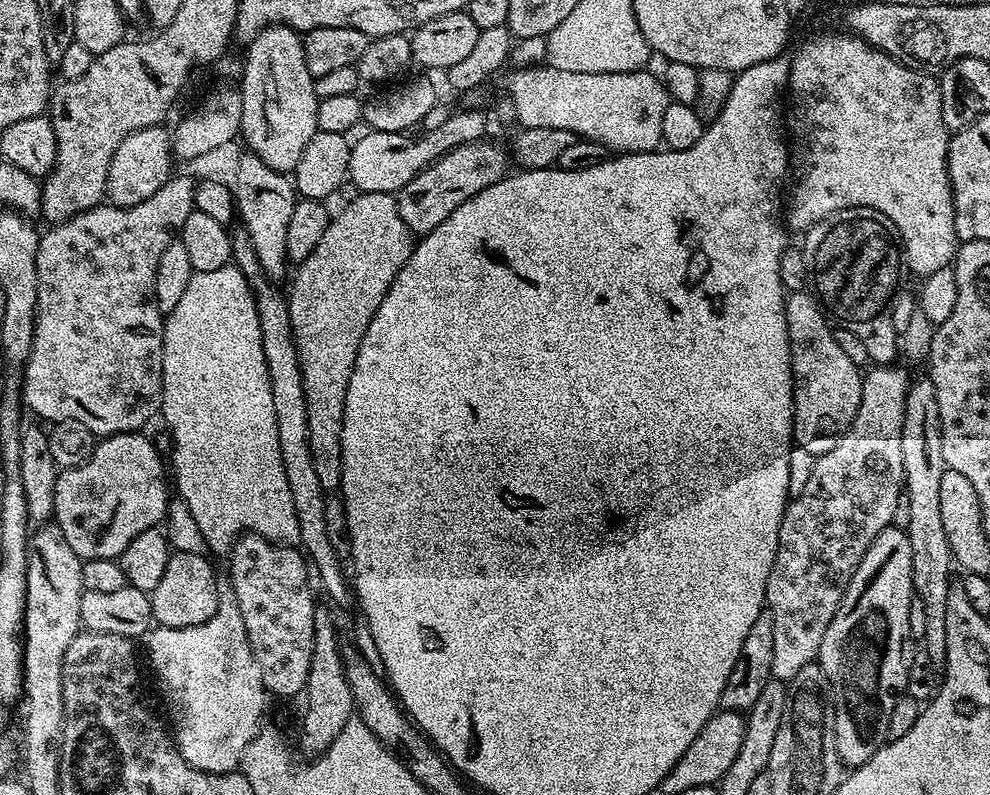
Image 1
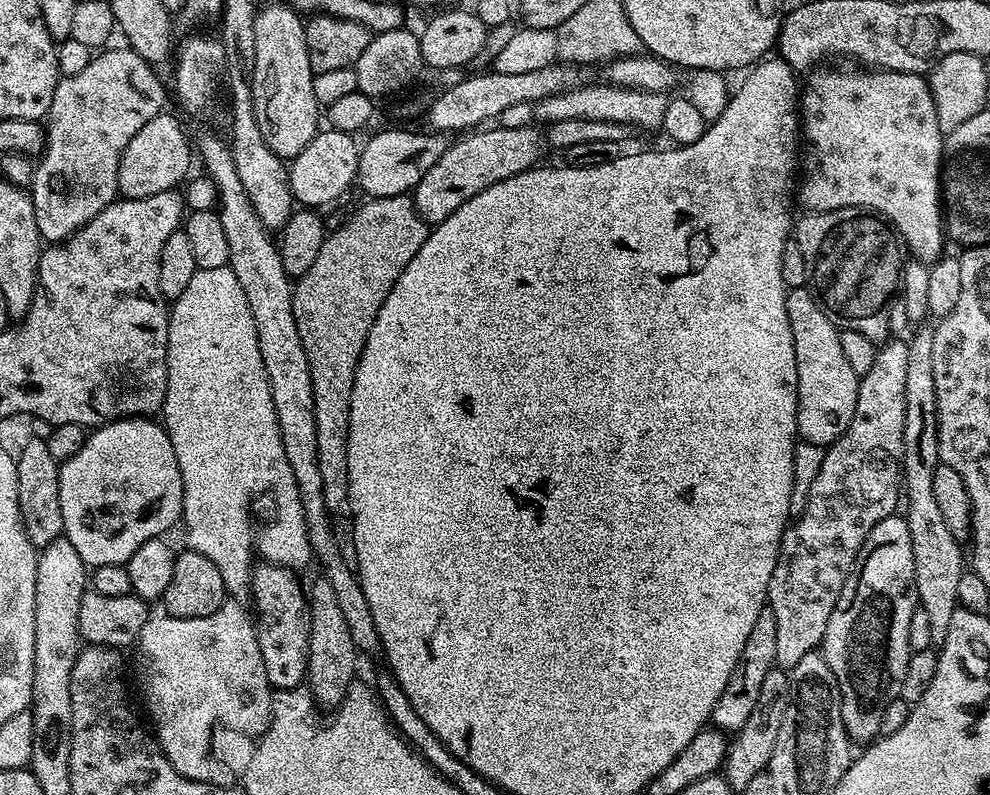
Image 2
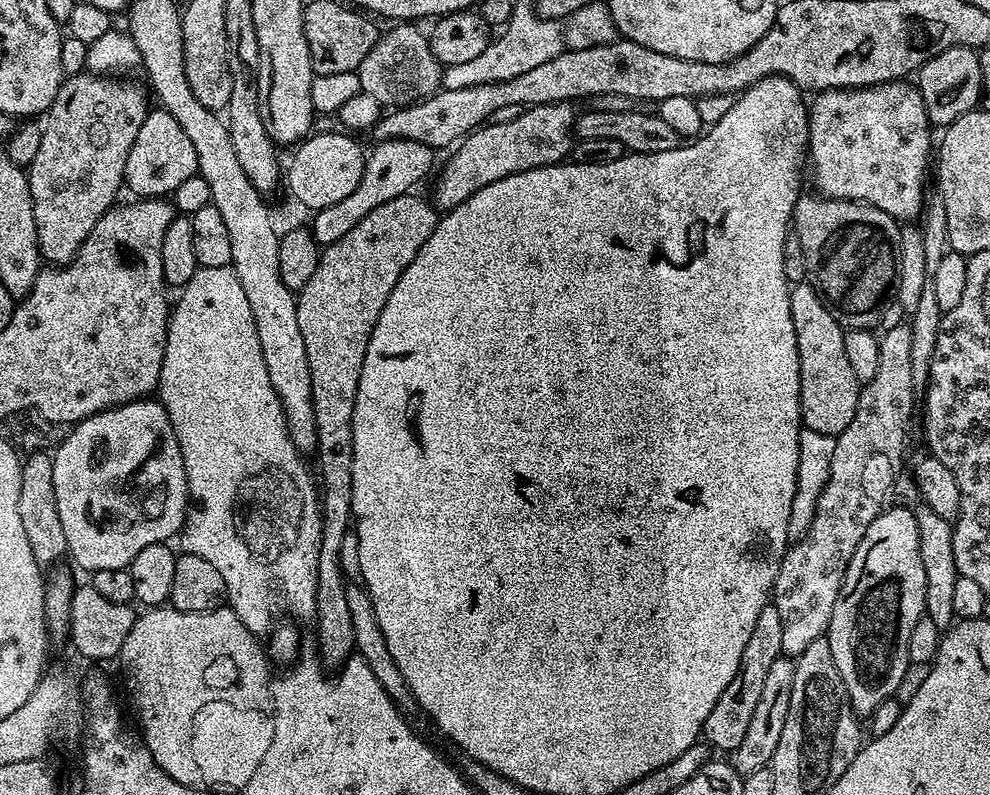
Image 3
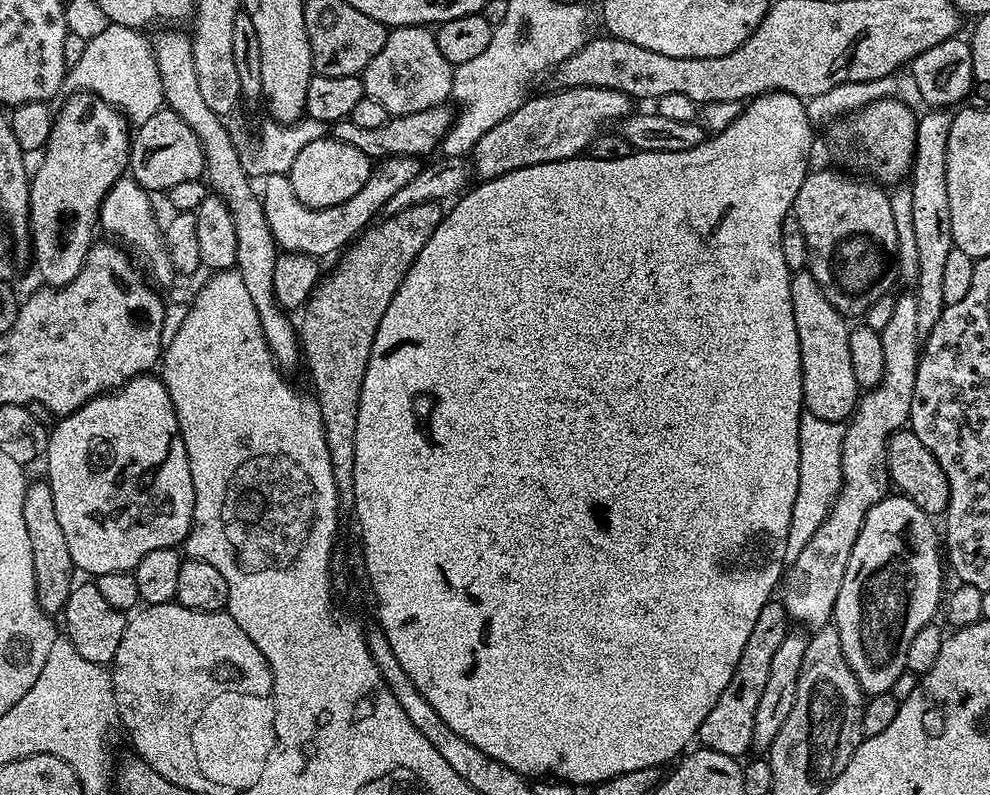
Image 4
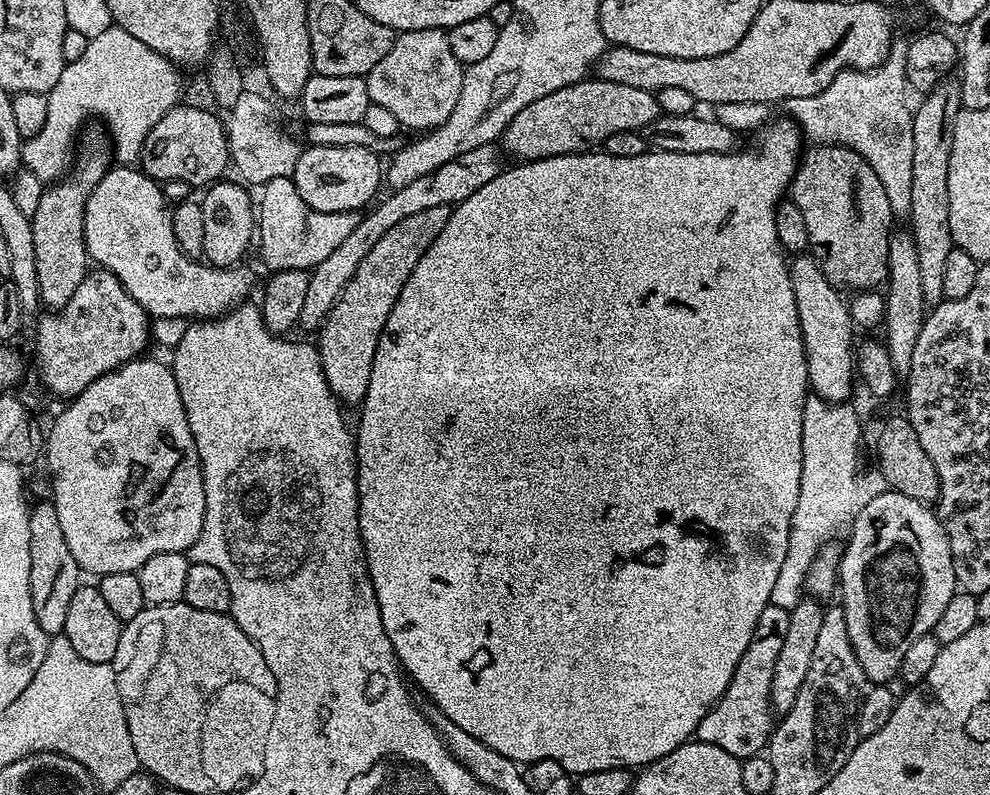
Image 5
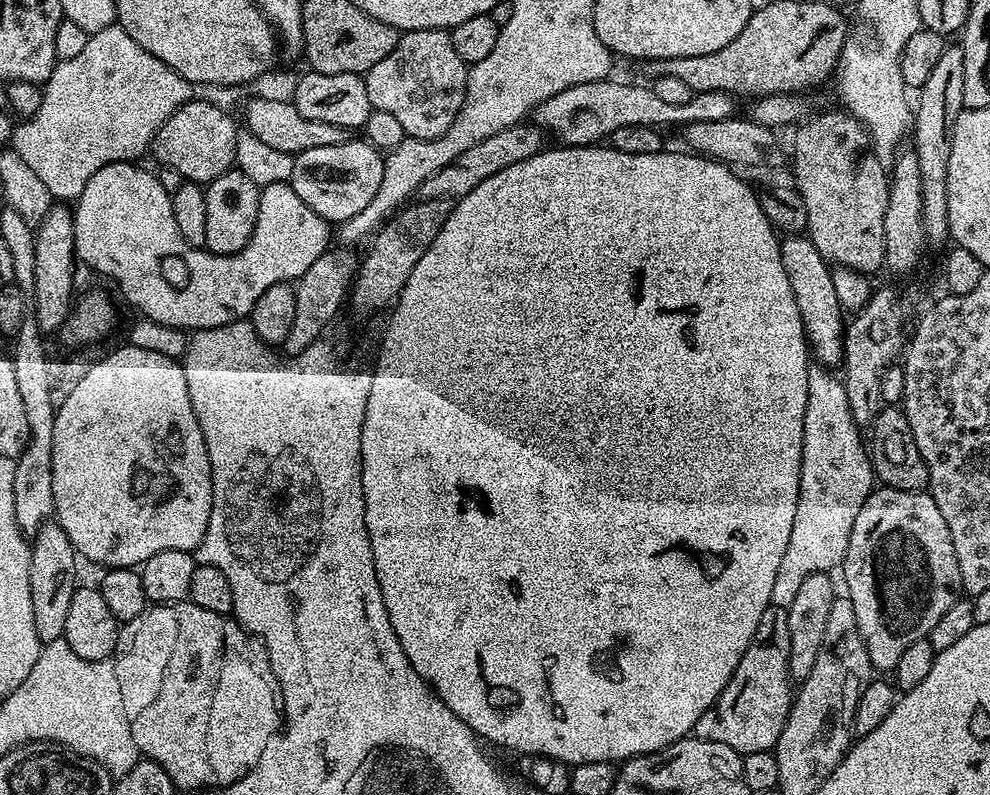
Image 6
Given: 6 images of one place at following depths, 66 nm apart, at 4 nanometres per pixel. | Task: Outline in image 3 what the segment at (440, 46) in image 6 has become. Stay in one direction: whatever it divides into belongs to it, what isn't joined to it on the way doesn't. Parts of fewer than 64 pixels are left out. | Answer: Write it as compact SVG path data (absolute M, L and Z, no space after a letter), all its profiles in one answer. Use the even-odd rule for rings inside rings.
M396 22L392 28L381 31L374 42L374 50L362 58L358 69L360 74L360 90L370 94L370 98L378 98L382 106L407 106L424 100L437 91L442 84L442 65L434 58L434 50L430 50L430 42L425 33L416 29L412 22Z

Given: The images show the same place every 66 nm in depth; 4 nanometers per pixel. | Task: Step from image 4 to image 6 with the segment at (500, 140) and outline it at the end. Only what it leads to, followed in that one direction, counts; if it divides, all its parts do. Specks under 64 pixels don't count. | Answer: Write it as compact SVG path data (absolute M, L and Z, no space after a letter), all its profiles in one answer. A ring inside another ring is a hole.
M617 78L582 82L554 94L538 105L534 113L534 124L545 133L553 132L564 146L596 146L607 141L621 126L650 126L663 129L663 124L685 126L696 122L715 122L737 115L737 101L731 92L697 92L690 102L673 106L658 99L658 94L647 84L623 84Z

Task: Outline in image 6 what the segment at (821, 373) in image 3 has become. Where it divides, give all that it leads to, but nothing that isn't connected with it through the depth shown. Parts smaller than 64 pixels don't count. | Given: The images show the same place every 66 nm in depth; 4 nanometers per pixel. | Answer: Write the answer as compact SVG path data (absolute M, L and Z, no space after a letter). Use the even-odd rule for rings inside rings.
M792 234L780 240L780 253L782 254L782 266L786 266L786 278L790 278L790 290L794 290L800 317L804 323L804 335L807 336L810 352L821 365L839 365L844 359L844 334L846 331L846 312L841 308L834 283L831 278L833 269L827 260L818 254L814 242L804 234Z

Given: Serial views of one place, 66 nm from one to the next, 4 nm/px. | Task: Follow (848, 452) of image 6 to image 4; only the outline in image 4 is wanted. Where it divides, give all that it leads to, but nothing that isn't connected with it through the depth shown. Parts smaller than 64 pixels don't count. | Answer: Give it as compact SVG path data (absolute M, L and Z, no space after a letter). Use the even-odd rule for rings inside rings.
M803 413L799 422L799 472L798 491L794 498L794 509L790 516L790 528L786 536L785 563L798 558L806 543L814 536L836 500L841 488L842 442L845 425L839 421L820 419L816 415Z

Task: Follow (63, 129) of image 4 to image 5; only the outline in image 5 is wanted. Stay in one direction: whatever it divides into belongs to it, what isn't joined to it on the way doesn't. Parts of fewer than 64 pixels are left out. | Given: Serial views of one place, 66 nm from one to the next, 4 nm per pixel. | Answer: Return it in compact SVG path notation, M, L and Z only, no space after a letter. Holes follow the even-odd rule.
M89 123L79 133L78 143L74 148L74 163L66 178L49 183L43 189L37 209L31 217L34 230L34 262L38 270L38 290L40 303L45 309L55 310L66 306L66 302L70 302L70 298L74 295L74 290L82 286L82 278L86 278L89 274L90 261L84 241L86 202L94 186L102 182L113 160L107 131L99 123Z

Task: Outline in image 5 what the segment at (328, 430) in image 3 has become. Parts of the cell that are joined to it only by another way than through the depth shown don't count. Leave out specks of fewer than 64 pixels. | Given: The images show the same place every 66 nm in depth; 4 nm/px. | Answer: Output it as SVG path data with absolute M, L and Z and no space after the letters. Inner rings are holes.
M446 205L433 206L431 210L421 210L419 214L410 214L410 218L402 218L398 226L390 226L390 230L374 242L370 254L358 262L358 270L354 270L354 276L346 282L330 314L326 314L320 324L314 343L320 349L322 374L341 405L363 404L370 386L374 350L386 326L386 318L390 318L390 310L394 310L394 302L398 302L406 278L410 278L414 266L418 266L418 258L422 258L434 238L442 234L442 226L446 226L451 213L452 208Z

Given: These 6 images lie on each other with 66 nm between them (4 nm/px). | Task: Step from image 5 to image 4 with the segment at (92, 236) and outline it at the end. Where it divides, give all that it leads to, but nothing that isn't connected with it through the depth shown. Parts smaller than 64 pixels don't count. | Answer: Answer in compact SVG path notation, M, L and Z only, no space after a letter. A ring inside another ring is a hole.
M131 175L121 176L118 182L114 182L114 186L110 186L110 190L102 202L98 228L101 233L104 231L108 235L105 237L115 238L127 245L134 253L135 259L146 269L146 272L146 267L148 267L149 273L147 272L147 275L157 285L168 284L171 282L172 276L174 277L174 269L168 252L164 248L161 225L159 223L156 225L156 212L152 209L152 200L153 197L148 191L137 180L133 180Z

